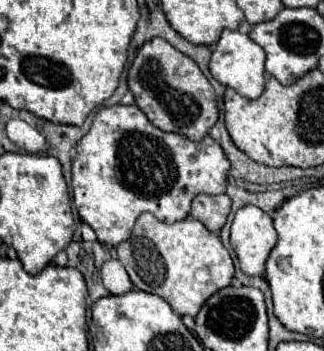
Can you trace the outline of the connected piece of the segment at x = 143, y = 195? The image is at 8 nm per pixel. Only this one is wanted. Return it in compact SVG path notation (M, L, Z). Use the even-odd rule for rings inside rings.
M117 104L117 106L101 108L101 110L95 114L95 118L93 118L91 130L77 142L77 154L75 154L75 158L73 158L73 180L71 180L71 184L73 184L75 206L77 206L77 212L79 212L81 220L87 222L87 224L95 230L97 240L99 240L101 244L113 248L113 246L125 242L125 240L131 236L133 224L135 224L135 220L137 220L143 212L151 212L151 214L155 214L161 222L173 224L173 222L179 222L179 220L183 220L183 218L189 216L189 212L191 212L191 200L193 200L197 194L201 194L201 192L205 192L205 194L223 194L223 192L225 192L225 186L227 186L229 170L231 170L231 162L229 162L227 154L223 152L223 148L221 148L211 136L205 136L201 142L191 142L191 140L185 138L185 136L179 136L179 134L173 134L173 132L163 132L163 130L155 128L155 126L147 120L147 116L139 110L137 104L131 104L131 106Z

